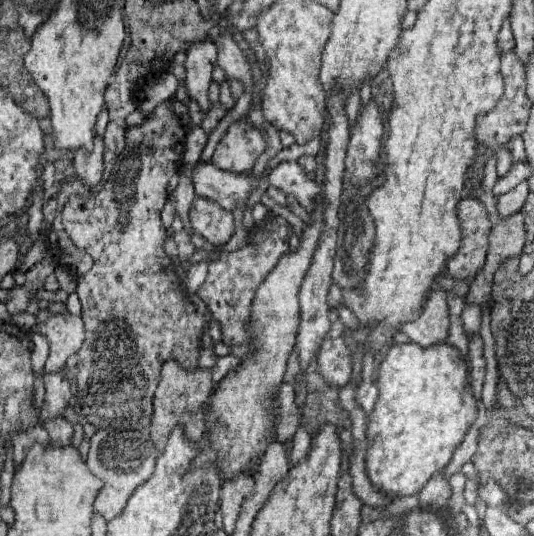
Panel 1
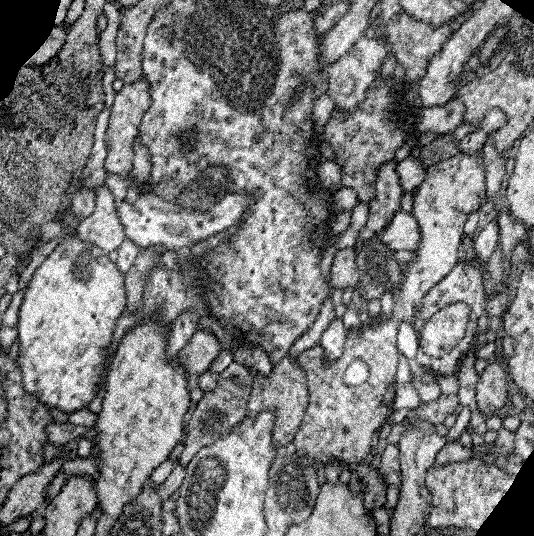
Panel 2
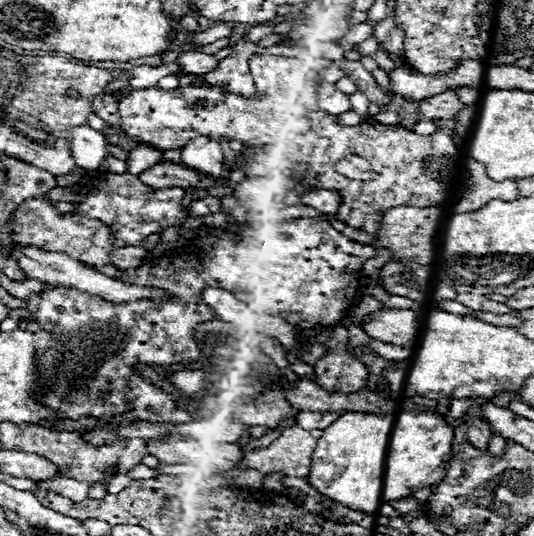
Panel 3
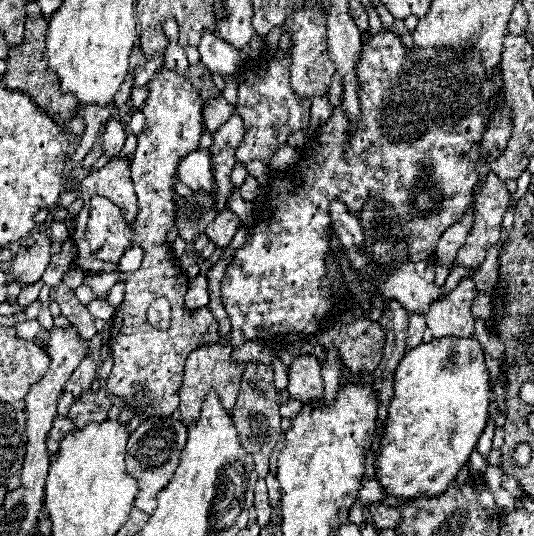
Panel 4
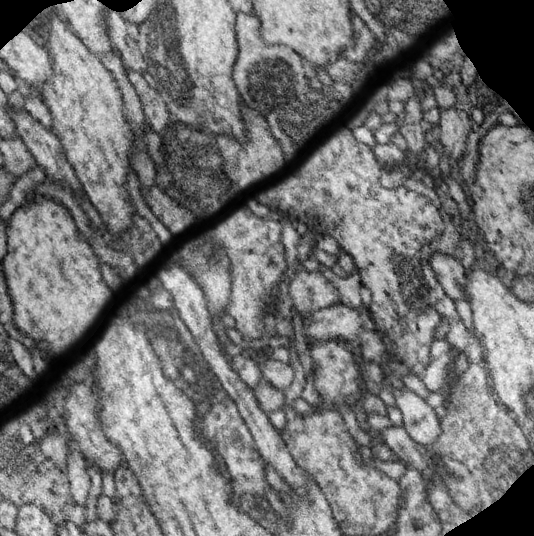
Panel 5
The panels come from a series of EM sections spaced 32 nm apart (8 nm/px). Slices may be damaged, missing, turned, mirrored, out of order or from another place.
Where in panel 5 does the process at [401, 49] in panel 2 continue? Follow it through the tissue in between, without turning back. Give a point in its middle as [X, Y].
[418, 523]

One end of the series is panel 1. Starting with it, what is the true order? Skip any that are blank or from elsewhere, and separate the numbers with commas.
1, 5, 3, 4, 2

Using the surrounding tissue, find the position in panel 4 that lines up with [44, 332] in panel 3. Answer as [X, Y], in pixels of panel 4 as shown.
[409, 57]

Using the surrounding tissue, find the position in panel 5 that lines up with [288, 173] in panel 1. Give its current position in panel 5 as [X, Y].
[281, 378]

